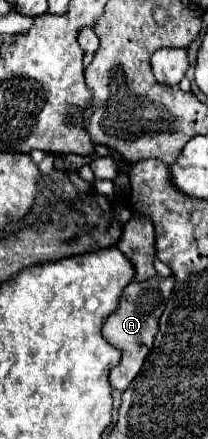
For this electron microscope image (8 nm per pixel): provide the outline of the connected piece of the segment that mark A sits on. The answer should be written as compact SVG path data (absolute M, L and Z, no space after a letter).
M155 275L153 279L143 281L143 283L133 281L131 285L125 287L125 291L119 299L119 307L105 319L105 323L101 327L105 341L111 343L113 347L119 347L119 351L121 351L121 361L115 369L111 369L111 375L109 375L109 383L113 389L125 391L129 387L129 383L141 371L145 357L153 347L153 339L155 339L157 327L159 327L159 317L163 313L163 307L167 303L171 291L173 291L173 283L175 283L173 277L165 279L159 275Z

